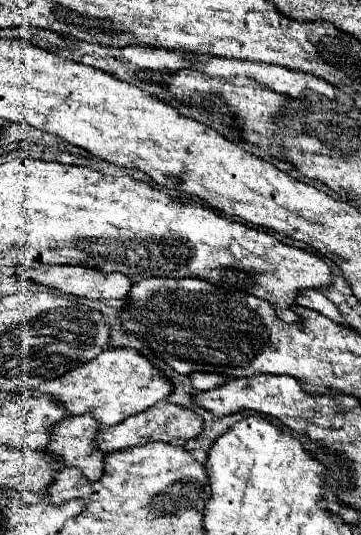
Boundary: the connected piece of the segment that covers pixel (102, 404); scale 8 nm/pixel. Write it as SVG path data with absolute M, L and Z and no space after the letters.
M108 349L90 363L84 363L58 379L44 381L36 387L20 387L20 391L28 395L48 393L68 411L68 415L92 413L100 425L118 425L130 415L142 413L154 403L166 399L172 391L172 383L138 351Z

